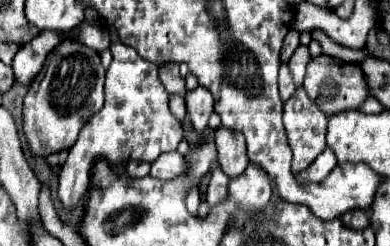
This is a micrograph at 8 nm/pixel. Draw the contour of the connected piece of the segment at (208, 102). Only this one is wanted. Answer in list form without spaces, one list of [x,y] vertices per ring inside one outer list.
[[[198,86],[196,90],[186,94],[186,110],[190,114],[192,126],[196,132],[204,132],[208,126],[208,118],[214,112],[214,98],[212,94],[204,88]]]

